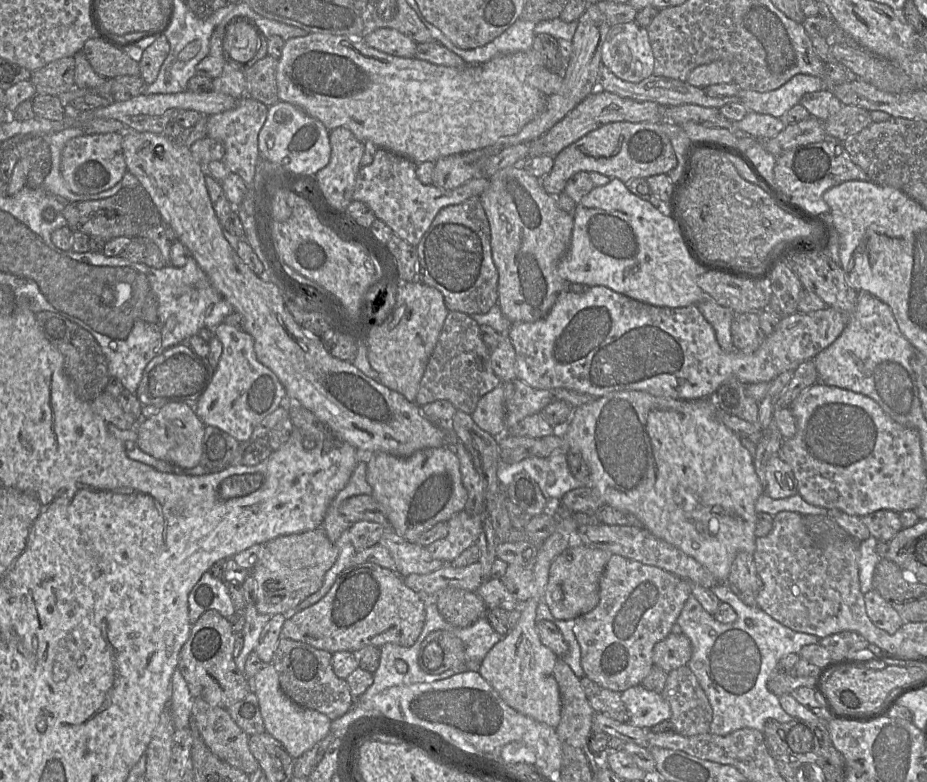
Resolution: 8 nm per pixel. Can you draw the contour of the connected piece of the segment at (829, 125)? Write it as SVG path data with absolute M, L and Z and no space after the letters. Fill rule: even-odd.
M843 105L836 114L823 122L827 137L841 141L859 133L872 123L870 111L854 105Z

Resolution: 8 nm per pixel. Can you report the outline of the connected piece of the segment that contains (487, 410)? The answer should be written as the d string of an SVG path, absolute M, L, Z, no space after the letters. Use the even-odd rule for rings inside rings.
M503 386L483 395L471 416L482 430L496 438L501 437L506 432Z

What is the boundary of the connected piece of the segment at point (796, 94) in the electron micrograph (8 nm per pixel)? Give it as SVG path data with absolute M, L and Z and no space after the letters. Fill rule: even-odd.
M797 74L776 90L756 92L740 89L737 96L748 111L784 120L784 115L788 110L799 104L806 93L822 89L824 89L822 78L809 74Z

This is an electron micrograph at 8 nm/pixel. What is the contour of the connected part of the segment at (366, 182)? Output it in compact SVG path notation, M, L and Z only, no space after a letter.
M378 148L373 161L360 168L352 200L366 203L376 218L385 222L392 230L412 246L417 246L430 227L437 213L444 207L456 205L471 197L479 197L488 187L489 178L474 177L462 186L445 190L434 184L423 184L416 175L416 164L387 149Z

